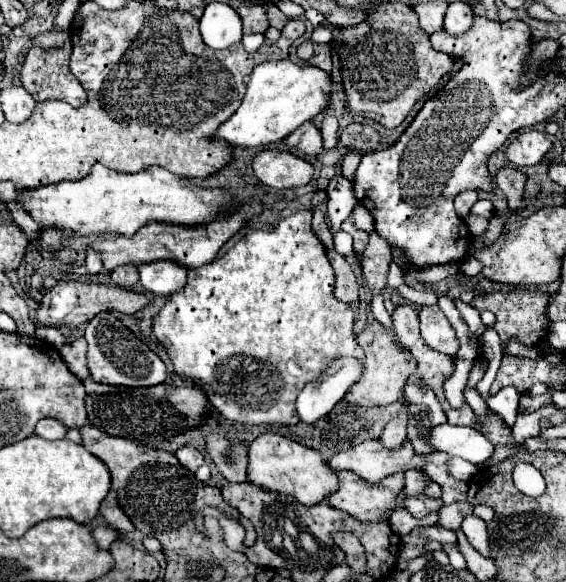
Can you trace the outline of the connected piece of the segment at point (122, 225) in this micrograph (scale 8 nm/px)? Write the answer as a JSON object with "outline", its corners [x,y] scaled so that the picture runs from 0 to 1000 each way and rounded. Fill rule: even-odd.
{"outline":[[[168,284],[164,297],[143,311],[108,311],[101,318],[48,325],[44,332],[34,332],[30,349],[76,393],[90,390],[122,397],[133,407],[186,400],[231,407],[267,380],[313,387],[373,383],[383,366],[408,356],[408,335],[390,325],[348,321],[334,308],[323,308],[281,284],[246,297],[214,297],[182,284]]]}

